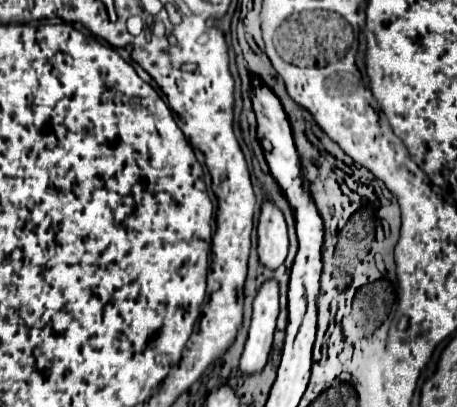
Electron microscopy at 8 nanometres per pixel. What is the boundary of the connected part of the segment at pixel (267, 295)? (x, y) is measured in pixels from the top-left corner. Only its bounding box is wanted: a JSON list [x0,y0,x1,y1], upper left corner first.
[240,279,278,375]

